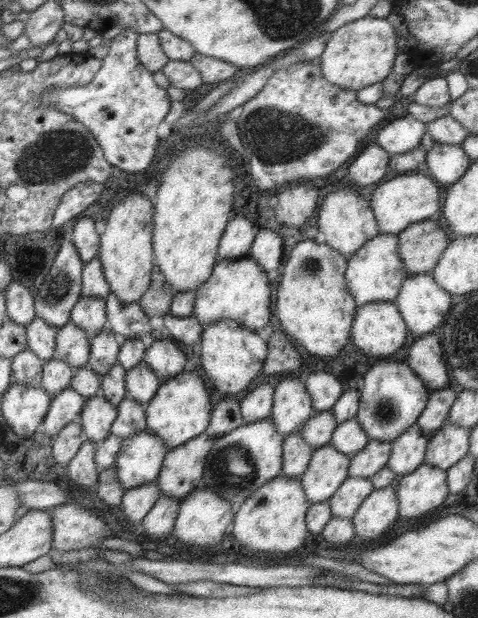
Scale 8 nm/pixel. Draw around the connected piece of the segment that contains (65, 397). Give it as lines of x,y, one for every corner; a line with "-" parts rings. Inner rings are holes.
71,386
63,389
57,397
52,397
49,412
42,421
47,435
55,438
62,427
81,415
85,401
85,397
77,394

